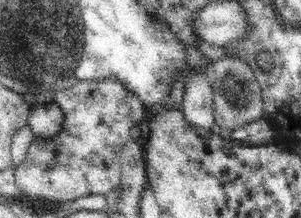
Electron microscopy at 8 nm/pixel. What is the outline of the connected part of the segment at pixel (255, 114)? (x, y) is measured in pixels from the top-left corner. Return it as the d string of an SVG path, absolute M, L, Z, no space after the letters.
M222 58L213 62L211 67L213 76L213 115L215 123L225 129L235 129L248 122L262 119L262 95L260 95L260 84L253 71L241 61Z

